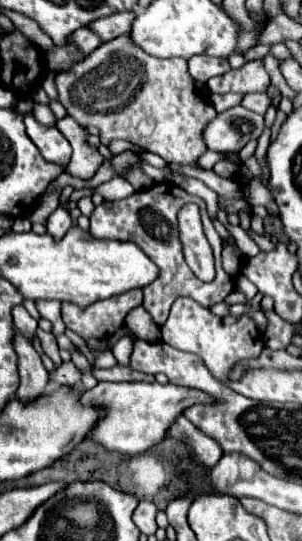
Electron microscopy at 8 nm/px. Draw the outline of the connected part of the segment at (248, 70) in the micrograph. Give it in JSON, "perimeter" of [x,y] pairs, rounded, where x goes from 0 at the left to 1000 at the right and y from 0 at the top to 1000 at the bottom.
{"perimeter":[[[815,113],[795,128],[689,146],[682,157],[695,172],[881,172],[894,142],[868,113]]]}

